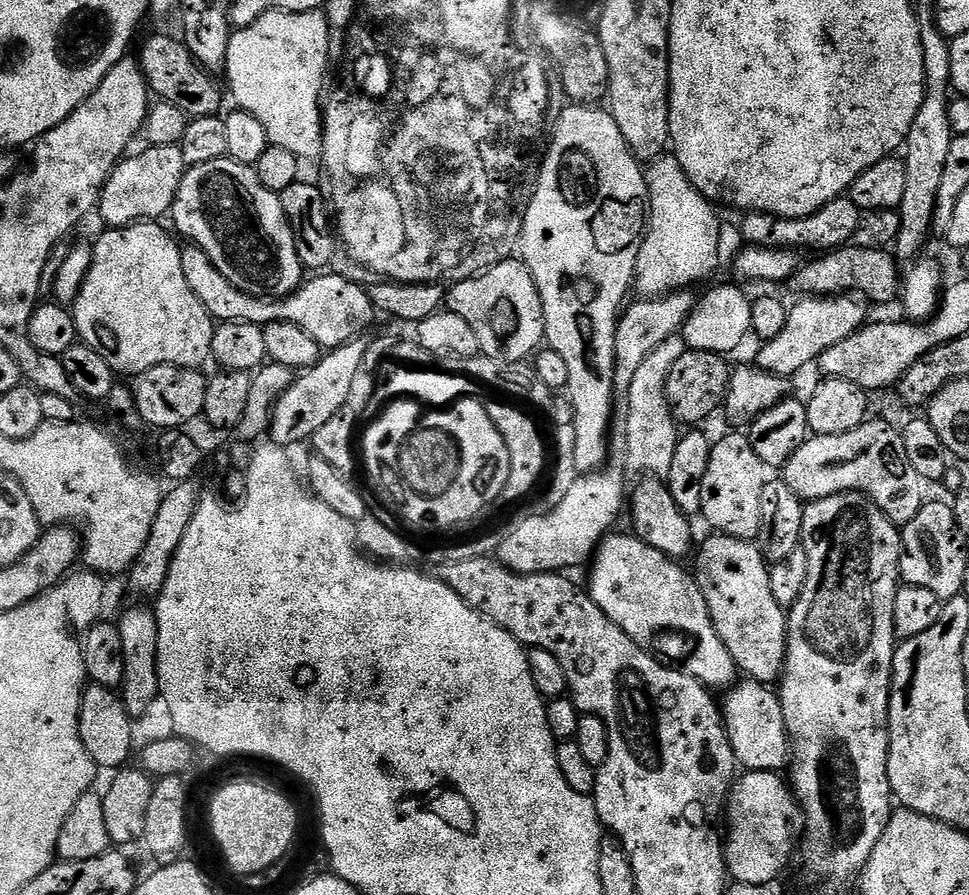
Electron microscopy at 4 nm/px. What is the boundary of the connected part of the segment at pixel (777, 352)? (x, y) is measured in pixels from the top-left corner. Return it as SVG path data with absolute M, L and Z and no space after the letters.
M852 294L800 298L796 305L793 303L789 307L782 334L759 345L760 353L754 359L755 367L776 376L795 377L795 372L802 371L807 364L815 365L820 356L830 350L830 346L842 342L842 338L850 338L850 334L864 327L869 319L864 307L865 301Z

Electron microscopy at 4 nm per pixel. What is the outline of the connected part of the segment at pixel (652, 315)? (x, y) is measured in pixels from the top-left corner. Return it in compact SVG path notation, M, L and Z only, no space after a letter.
M688 290L669 292L655 298L636 298L632 305L621 311L616 321L614 334L614 382L612 398L617 405L627 405L630 386L634 386L634 374L638 374L638 366L646 362L646 358L662 342L677 335L687 322L689 314L694 310L697 297Z

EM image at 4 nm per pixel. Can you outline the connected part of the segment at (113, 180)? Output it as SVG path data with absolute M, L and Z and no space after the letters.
M179 144L144 146L141 152L125 155L100 189L98 213L108 228L128 228L132 224L160 222L171 213L186 165Z

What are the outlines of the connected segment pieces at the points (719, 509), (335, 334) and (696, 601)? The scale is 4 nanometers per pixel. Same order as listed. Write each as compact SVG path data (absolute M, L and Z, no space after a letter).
M732 430L713 443L710 462L702 478L702 506L700 516L712 527L713 533L733 536L739 540L755 541L762 526L762 490L766 483L766 469L762 458L754 454L747 435Z
M181 247L180 257L182 274L186 274L186 286L194 290L194 298L198 298L202 306L206 306L213 321L222 324L226 322L250 322L261 326L274 322L293 324L306 330L306 334L310 334L310 338L314 338L314 342L318 342L321 349L331 350L363 337L368 323L371 322L372 316L374 317L371 295L361 285L340 276L313 275L316 276L313 280L305 279L289 296L279 298L252 296L248 292L238 290L238 286L234 286L230 278L223 276L200 248Z
M609 534L596 547L594 559L591 561L592 573L588 576L586 591L593 602L615 624L629 636L639 648L645 648L657 660L693 676L697 682L709 690L727 690L737 683L738 669L734 658L730 658L730 650L718 638L718 630L714 630L714 622L708 613L706 598L696 585L695 579L679 568L677 561L660 553L658 550L633 534L616 536Z

